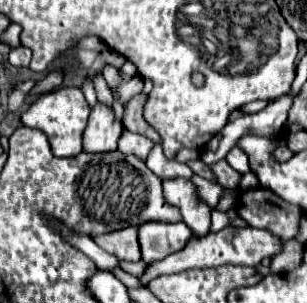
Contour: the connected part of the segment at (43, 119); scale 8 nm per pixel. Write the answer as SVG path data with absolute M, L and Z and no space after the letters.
M57 88L49 94L39 96L31 104L31 108L21 114L21 122L23 122L23 126L43 130L49 138L53 154L67 158L67 156L75 156L83 150L83 130L87 128L89 112L91 112L91 108L89 108L81 88Z

